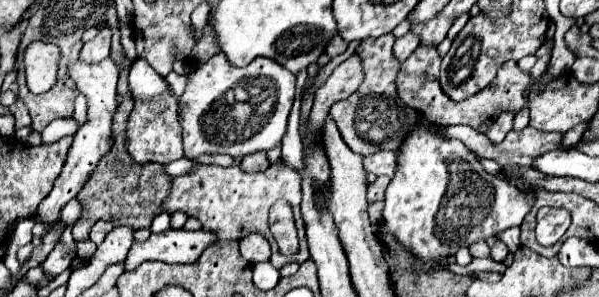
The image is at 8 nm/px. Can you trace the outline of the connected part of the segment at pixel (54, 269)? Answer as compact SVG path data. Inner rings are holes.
M55 246L51 250L51 254L47 256L47 260L41 264L45 270L45 276L49 280L59 276L63 270L67 270L71 266L71 258L73 258L73 252L67 252L63 246Z

